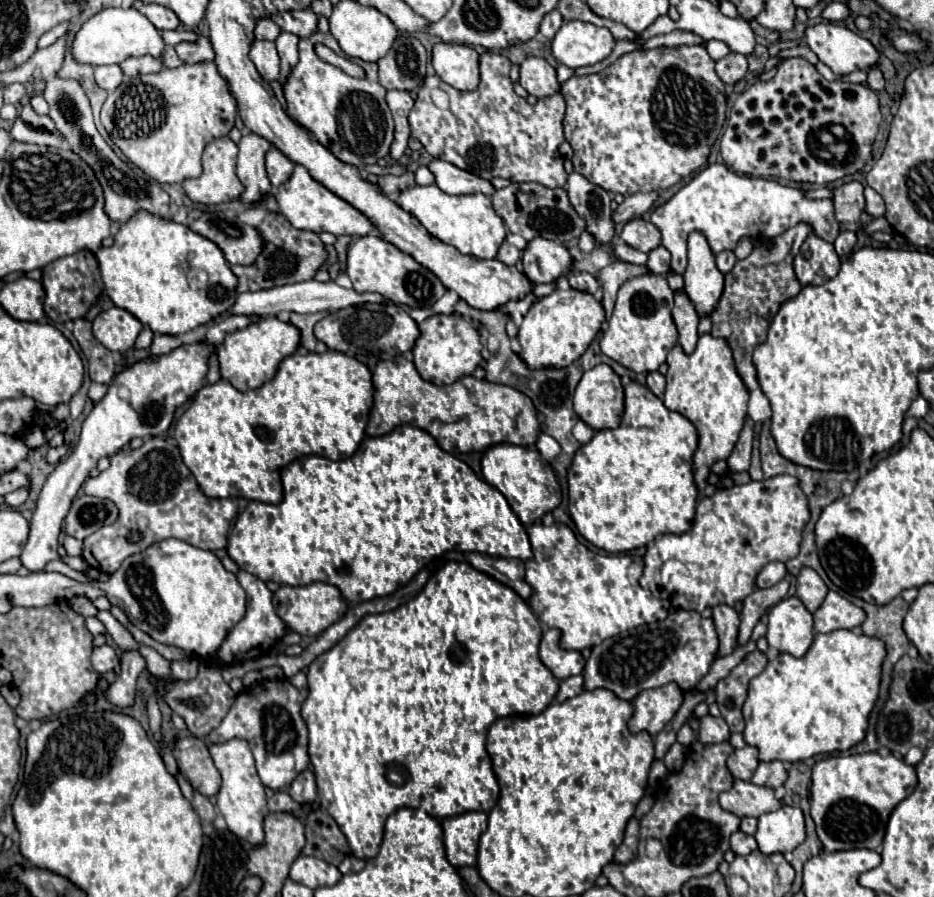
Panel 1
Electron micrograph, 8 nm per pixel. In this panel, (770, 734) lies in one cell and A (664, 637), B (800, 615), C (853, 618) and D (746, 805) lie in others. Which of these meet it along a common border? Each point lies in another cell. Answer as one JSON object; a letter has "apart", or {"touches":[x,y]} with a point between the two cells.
{"A":"apart","B":{"touches":[804,653]},"C":{"touches":[833,630]},"D":"apart"}

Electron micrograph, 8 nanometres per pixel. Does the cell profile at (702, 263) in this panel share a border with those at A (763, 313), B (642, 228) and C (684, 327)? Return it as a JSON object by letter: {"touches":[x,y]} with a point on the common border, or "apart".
{"A":{"touches":[720,297]},"B":"apart","C":{"touches":[691,303]}}

